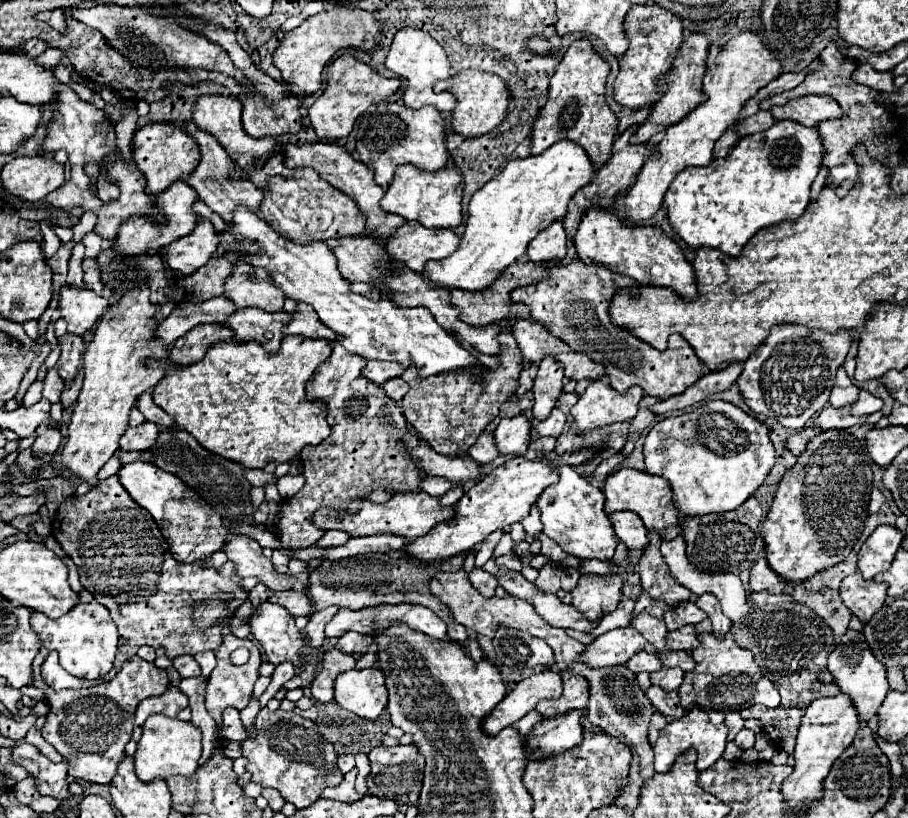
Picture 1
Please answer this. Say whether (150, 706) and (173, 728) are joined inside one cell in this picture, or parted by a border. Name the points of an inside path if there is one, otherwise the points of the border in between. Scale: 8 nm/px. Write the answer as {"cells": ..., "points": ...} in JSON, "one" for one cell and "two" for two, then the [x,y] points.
{"cells":"two","points":[[138,743],[143,732],[144,724],[150,716],[163,714],[168,718],[177,718]]}

